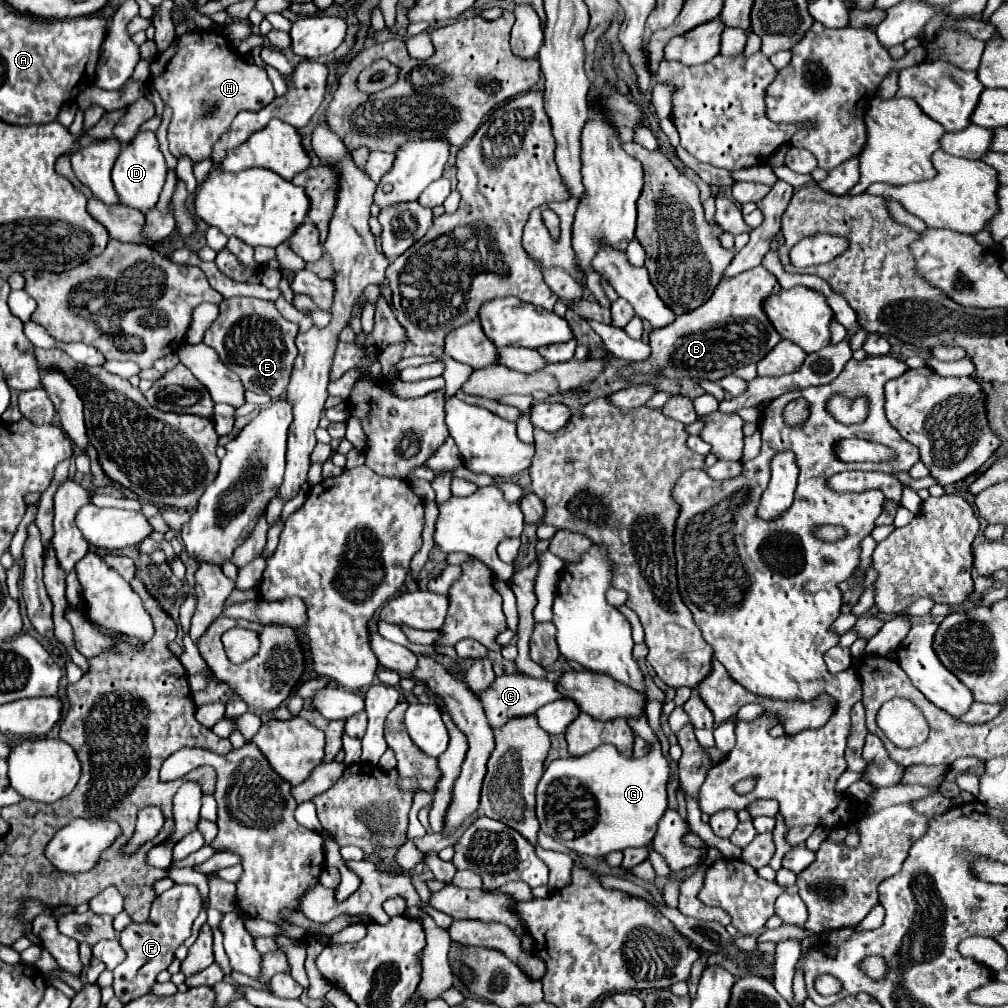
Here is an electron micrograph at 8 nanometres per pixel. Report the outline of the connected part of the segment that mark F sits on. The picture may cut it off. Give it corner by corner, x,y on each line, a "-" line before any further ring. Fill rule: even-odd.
173,884
167,892
157,896
151,904
151,914
147,922
131,922
121,934
119,942
127,952
127,958
113,970
113,990
115,996
127,1004
139,996
145,996
155,982
157,974
167,970
171,960
175,958
175,950
189,938
191,924
199,916
203,904
195,886

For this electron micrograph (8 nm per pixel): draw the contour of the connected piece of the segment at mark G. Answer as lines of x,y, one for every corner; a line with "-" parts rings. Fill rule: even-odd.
647,714
627,718
627,724
635,736
645,738
645,742
651,746
649,754
643,758
627,758
613,745
599,746
583,756
553,760
537,785
535,813
541,830
579,854
601,858
609,852
625,850
629,846
645,846
653,840
657,822
667,810
665,788
669,780
669,762
661,752
661,744
647,720
-
546,803
549,804
549,810

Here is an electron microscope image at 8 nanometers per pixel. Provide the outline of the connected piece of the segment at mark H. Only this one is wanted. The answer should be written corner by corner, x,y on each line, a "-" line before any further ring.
195,30
193,34
185,34
181,38
175,38
169,50
161,52
155,62
151,64
151,84
159,92
159,96
165,100
165,104
171,106
173,118
169,124
169,150
173,156
189,156
193,162
201,158
209,158
209,150
213,142
229,128
229,122
237,116
241,110
261,110
275,98
273,84
267,76
267,72
255,64
249,64
243,56
239,56
225,34
221,32
207,32
207,30

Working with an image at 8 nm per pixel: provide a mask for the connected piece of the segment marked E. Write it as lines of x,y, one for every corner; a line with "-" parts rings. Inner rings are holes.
229,298
221,302
221,312
205,332
203,342
219,354
221,362
241,378
247,390
263,392
277,400
285,394
293,360
297,356
297,334
299,326
285,320
275,302
259,298

